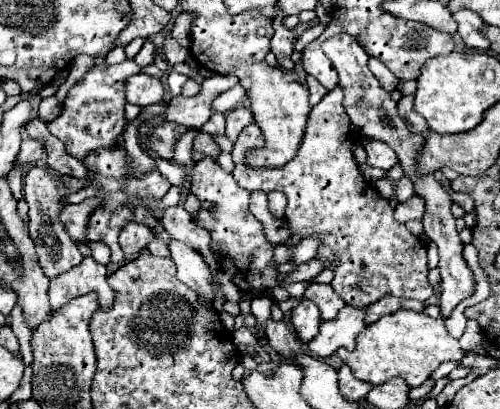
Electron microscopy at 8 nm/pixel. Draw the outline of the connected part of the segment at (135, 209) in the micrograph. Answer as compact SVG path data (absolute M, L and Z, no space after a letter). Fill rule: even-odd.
M117 146L117 150L97 150L97 152L89 154L89 158L85 158L83 164L89 172L87 180L81 180L81 178L75 178L75 176L59 176L59 178L61 178L61 182L67 190L81 190L85 186L95 186L97 188L95 196L105 198L105 202L101 202L101 206L97 206L93 216L89 216L87 240L105 242L111 248L111 262L121 262L123 260L123 250L117 242L119 234L121 234L121 226L125 226L125 222L149 220L149 228L155 228L157 220L139 202L141 202L141 198L161 198L161 196L165 196L167 190L171 188L171 182L159 170L151 170L147 174L133 176L129 160L127 160L127 152L121 146ZM133 198L137 198L137 202L133 202Z

